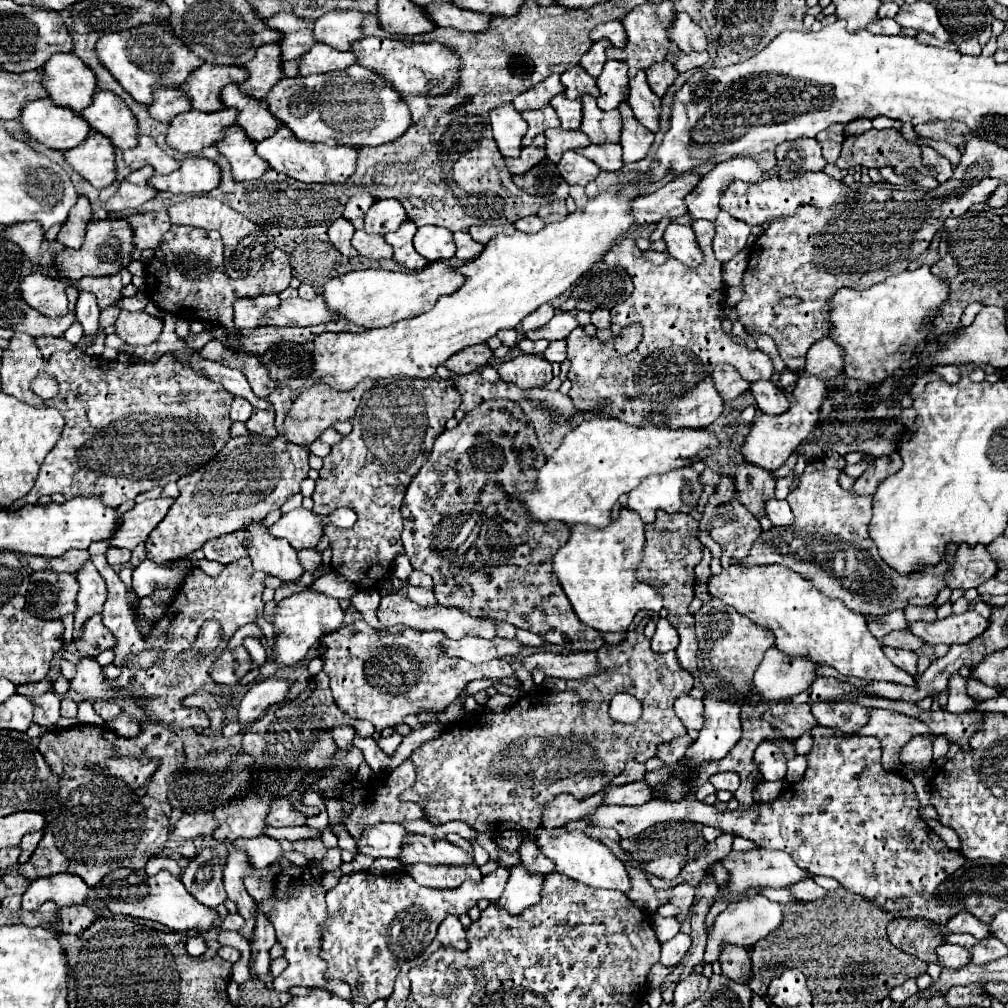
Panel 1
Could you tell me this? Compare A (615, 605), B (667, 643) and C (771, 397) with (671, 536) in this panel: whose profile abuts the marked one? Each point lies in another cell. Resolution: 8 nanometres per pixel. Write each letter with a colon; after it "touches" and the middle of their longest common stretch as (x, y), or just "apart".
A: touches (642, 559)
B: touches (676, 631)
C: apart

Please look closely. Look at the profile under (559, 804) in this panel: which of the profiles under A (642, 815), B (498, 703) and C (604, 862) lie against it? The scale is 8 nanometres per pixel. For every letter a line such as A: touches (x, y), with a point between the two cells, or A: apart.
A: touches (591, 809)
B: apart
C: touches (550, 829)

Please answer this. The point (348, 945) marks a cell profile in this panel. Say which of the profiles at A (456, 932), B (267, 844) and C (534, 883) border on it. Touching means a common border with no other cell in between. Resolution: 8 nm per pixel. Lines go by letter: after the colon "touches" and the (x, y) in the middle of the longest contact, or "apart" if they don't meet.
A: touches (442, 920)
B: apart
C: touches (505, 884)

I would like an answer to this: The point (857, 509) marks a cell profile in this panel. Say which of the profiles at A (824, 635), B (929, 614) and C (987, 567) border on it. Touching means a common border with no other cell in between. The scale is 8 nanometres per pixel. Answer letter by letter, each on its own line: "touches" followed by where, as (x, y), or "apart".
A: touches (803, 578)
B: touches (916, 605)
C: touches (946, 572)

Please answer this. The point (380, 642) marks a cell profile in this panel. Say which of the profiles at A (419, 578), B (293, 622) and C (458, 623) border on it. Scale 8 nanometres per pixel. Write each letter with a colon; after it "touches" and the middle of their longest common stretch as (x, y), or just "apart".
A: apart
B: touches (330, 632)
C: touches (418, 629)

